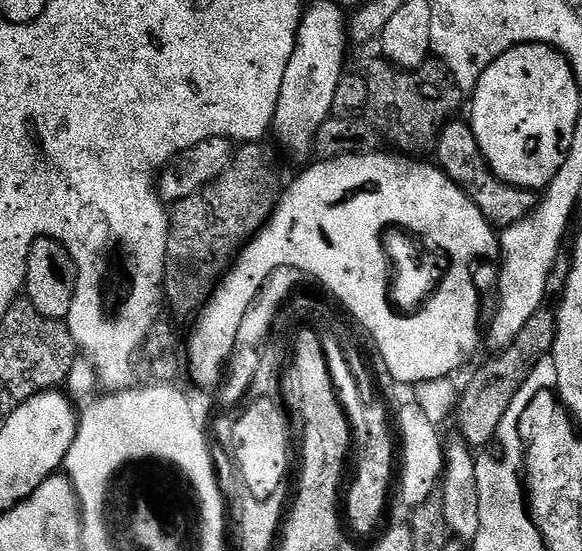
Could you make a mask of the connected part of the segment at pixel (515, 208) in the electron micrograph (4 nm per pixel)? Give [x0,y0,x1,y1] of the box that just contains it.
[433,121,537,228]

